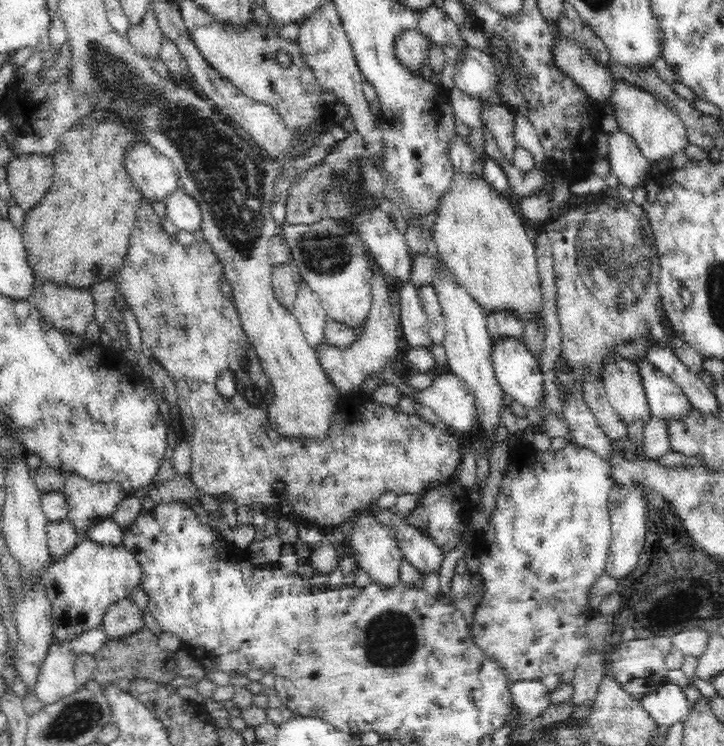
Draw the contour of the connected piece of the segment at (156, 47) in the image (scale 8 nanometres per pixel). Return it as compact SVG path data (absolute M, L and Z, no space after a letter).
M150 4L140 24L129 28L127 40L137 53L158 59L164 39L154 7Z

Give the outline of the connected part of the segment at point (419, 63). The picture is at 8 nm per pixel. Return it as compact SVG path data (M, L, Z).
M404 30L397 37L397 58L410 72L421 74L421 68L427 62L431 41L418 30Z

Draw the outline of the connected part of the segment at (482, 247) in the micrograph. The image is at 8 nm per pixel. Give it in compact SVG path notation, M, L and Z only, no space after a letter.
M455 174L448 192L441 198L437 217L433 224L434 240L442 261L452 271L454 279L472 296L487 316L496 316L498 312L508 312L525 326L536 316L544 320L544 299L542 299L542 281L538 271L535 242L532 242L522 217L514 211L507 195L494 191L483 176Z

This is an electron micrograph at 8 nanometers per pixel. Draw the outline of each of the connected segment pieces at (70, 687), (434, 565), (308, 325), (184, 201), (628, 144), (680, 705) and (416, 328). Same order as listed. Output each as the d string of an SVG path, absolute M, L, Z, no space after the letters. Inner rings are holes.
M54 642L50 645L35 686L35 692L42 704L54 704L78 691L74 672L76 657L68 642Z
M405 518L392 535L401 548L403 558L411 562L415 569L425 575L439 574L445 551L432 538L413 528Z
M303 281L299 284L295 304L290 311L296 316L310 347L315 350L326 343L324 329L329 318L318 295L314 295Z
M182 188L176 189L176 192L166 198L165 216L173 222L174 226L186 232L196 232L202 226L200 205Z
M624 131L608 133L609 152L606 159L619 184L631 190L644 187L644 178L649 168L649 160L642 154L630 134Z
M666 683L645 694L641 705L658 726L670 729L676 722L686 722L691 706L686 702L684 689L678 684Z
M408 282L400 290L400 324L404 332L404 340L410 347L430 347L434 344L429 335L429 321L426 312L421 306L418 289Z

